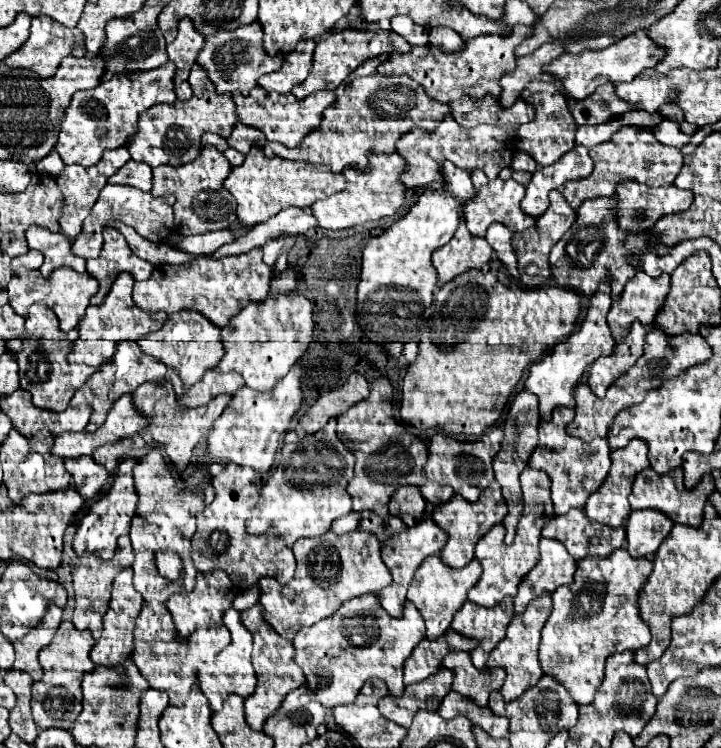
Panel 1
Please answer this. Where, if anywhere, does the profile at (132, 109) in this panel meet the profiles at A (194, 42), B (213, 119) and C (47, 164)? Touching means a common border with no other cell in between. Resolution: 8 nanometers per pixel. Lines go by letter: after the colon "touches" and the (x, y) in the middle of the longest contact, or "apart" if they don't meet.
A: touches (173, 77)
B: touches (145, 111)
C: touches (60, 157)

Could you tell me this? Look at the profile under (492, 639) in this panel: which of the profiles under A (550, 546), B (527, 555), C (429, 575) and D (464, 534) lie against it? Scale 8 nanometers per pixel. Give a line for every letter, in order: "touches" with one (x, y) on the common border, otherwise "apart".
A: touches (513, 606)
B: touches (490, 606)
C: touches (456, 612)
D: apart

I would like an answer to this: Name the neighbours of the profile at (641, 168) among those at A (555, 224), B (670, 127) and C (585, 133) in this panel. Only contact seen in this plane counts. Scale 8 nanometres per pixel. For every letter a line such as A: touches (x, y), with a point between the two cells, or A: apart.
A: touches (567, 200)
B: touches (662, 142)
C: touches (608, 140)

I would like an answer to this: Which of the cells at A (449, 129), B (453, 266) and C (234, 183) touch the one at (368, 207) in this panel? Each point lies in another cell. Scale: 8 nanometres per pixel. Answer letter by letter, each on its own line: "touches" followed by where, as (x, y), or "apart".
A: touches (405, 170)
B: apart
C: touches (332, 194)

